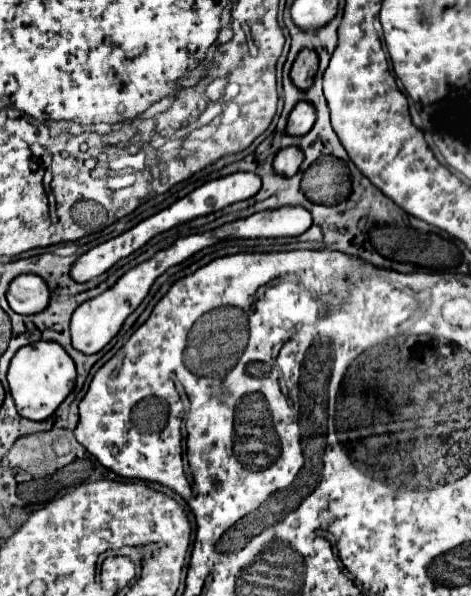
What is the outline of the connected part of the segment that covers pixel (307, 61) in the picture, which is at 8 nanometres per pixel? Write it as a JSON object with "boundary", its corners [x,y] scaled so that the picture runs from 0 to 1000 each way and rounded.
{"boundary":[[[645,81],[645,84],[637,84],[637,91],[624,101],[624,111],[616,117],[616,131],[633,148],[650,151],[662,144],[671,117],[675,117],[675,91],[667,84]]]}

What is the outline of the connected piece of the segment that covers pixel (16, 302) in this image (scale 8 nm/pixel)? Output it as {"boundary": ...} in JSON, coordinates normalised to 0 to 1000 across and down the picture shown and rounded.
{"boundary":[[[47,460],[21,473],[13,503],[34,527],[81,527],[102,513],[106,490],[85,463]]]}

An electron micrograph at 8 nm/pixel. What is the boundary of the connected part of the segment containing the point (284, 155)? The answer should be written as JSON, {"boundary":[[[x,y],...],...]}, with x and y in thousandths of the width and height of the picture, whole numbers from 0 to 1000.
{"boundary":[[[611,245],[611,248],[603,248],[603,252],[590,255],[590,262],[586,262],[586,268],[582,268],[582,285],[586,285],[590,292],[616,299],[616,295],[624,295],[624,292],[633,289],[641,268],[645,268],[641,252],[628,248],[628,245]]]}

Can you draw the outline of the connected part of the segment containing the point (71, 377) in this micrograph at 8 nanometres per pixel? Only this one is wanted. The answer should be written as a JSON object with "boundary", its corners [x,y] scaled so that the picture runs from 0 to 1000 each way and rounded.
{"boundary":[[[81,570],[30,594],[17,617],[17,644],[42,698],[59,705],[98,705],[153,658],[161,644],[161,614],[123,574]]]}

